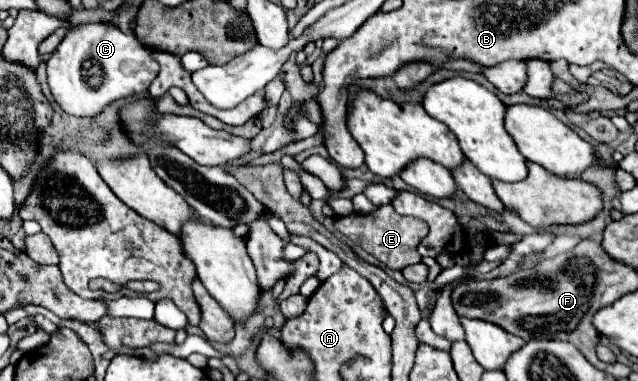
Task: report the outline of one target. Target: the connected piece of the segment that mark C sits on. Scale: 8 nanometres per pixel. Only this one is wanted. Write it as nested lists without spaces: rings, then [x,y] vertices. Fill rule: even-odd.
[[[81,24],[67,32],[47,60],[51,94],[55,102],[73,116],[93,116],[115,100],[145,92],[157,72],[159,64],[151,58],[151,50],[143,48],[134,34],[123,34],[119,28],[103,24]]]

